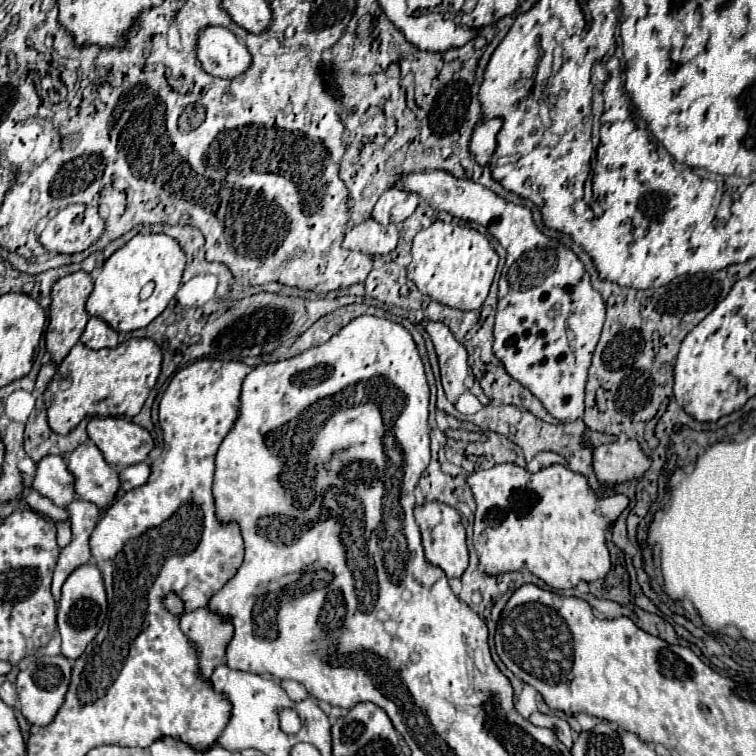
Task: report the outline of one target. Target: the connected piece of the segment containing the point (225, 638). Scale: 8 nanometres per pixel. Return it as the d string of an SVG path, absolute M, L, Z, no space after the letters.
M174 593L163 599L164 606L174 615L181 615L180 629L196 647L198 673L204 681L210 679L216 665L224 663L224 649L232 637L232 625L222 617L212 615L206 607L183 612L183 602Z

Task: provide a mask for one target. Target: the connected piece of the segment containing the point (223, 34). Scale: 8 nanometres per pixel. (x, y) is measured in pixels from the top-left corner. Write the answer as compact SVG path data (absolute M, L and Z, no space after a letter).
M206 27L198 35L198 61L202 69L214 77L234 79L250 67L250 51L224 27Z

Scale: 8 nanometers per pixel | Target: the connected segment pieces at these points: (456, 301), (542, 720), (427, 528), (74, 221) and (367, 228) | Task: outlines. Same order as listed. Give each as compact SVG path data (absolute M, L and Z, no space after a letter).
M436 221L414 237L408 277L410 281L414 281L422 295L432 297L446 307L474 311L482 307L490 291L496 267L498 253L490 247L488 239L482 233L478 233L476 229Z
M532 713L530 715L530 723L536 725L536 727L546 727L546 729L552 729L556 733L556 737L570 749L572 747L572 729L570 725L560 719L560 717L554 717L554 715L542 715L542 713Z
M434 501L434 503L426 503L422 507L416 507L414 515L416 515L416 523L422 533L426 561L430 561L430 565L440 567L448 579L460 577L468 567L468 549L466 549L466 531L460 523L458 511L452 509L450 505Z
M68 205L60 209L40 233L40 243L54 253L82 253L92 247L104 229L106 221L92 205Z
M368 219L364 225L350 229L344 237L344 247L350 251L360 251L372 257L384 257L396 249L400 243L400 229L390 225L378 225L374 219Z

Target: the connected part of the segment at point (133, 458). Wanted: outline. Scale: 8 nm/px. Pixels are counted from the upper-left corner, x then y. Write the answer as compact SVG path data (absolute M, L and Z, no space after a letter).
M94 417L88 423L88 437L102 451L110 465L136 465L154 447L152 435L122 417Z

